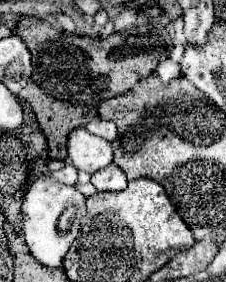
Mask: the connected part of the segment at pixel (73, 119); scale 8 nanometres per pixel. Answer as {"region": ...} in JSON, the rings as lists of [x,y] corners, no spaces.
{"region":[[[29,81],[25,89],[21,89],[19,99],[31,105],[37,117],[37,123],[47,139],[47,149],[51,159],[65,159],[67,135],[73,129],[87,125],[97,115],[97,109],[91,111],[87,105],[73,105],[73,103],[49,97],[33,81]]]}

